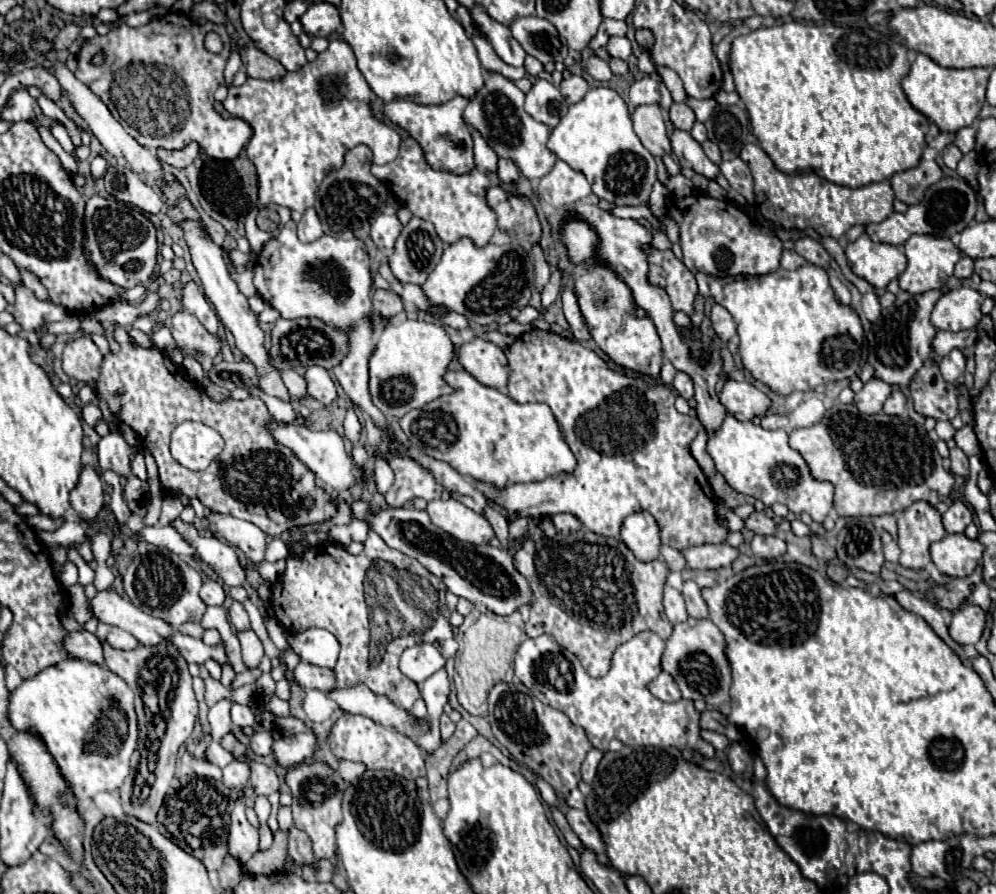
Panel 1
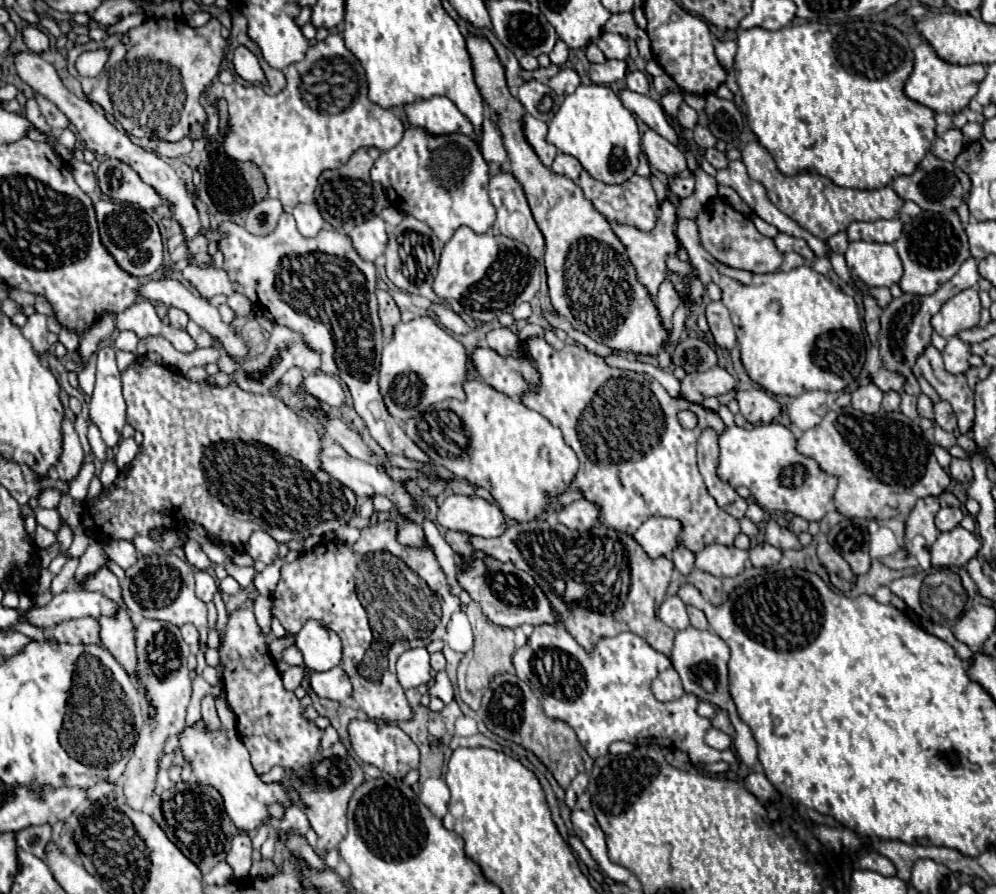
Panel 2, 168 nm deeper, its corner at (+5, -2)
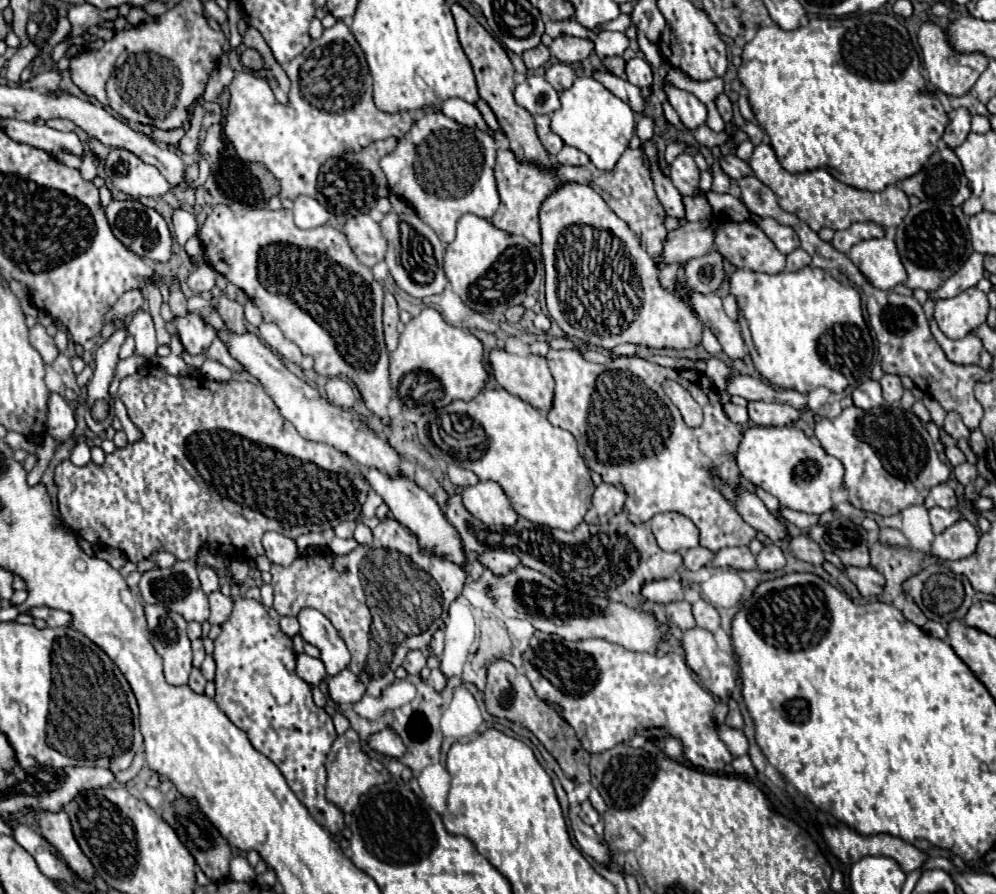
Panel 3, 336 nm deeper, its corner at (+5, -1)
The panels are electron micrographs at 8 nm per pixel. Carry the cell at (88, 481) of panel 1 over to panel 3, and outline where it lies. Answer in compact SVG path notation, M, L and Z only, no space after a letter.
M52 393L50 403L48 403L46 433L60 445L74 437L74 427L76 427L76 419L74 419L72 407L68 405L68 401L64 397L60 397L58 393Z

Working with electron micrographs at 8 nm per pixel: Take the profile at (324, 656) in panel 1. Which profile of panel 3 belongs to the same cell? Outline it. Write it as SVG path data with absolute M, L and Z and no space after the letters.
M302 609L298 613L298 621L302 639L320 651L320 661L326 665L328 675L336 675L348 667L350 653L346 649L346 643L320 611Z

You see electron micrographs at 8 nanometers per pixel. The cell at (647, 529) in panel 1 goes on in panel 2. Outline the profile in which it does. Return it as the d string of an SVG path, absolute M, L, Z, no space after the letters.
M648 518L634 534L650 558L670 556L680 546L680 522L676 518Z

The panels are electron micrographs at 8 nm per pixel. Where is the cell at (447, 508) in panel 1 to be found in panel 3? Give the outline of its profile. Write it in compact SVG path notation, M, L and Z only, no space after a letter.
M480 481L476 487L466 487L460 495L462 505L488 527L510 527L518 519L508 497L504 497L504 491L494 481Z

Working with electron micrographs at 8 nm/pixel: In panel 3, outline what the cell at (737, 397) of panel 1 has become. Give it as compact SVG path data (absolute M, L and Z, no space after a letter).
M750 401L748 415L756 425L788 425L798 419L798 409L782 403L766 403L766 401Z

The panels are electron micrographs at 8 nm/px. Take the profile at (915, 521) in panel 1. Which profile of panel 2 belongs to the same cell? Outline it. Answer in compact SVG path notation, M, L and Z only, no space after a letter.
M922 498L916 502L914 510L910 512L906 520L906 548L910 548L914 536L924 536L926 546L932 546L932 542L938 538L938 530L934 526L934 516L940 510L940 498Z

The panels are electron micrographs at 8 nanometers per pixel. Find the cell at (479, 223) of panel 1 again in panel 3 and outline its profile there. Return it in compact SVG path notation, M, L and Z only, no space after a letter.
M428 111L422 119L418 119L412 125L412 129L398 141L396 149L380 159L380 167L388 179L390 191L394 191L398 197L410 203L416 215L436 231L442 243L450 243L454 239L456 221L464 213L474 213L482 219L490 219L496 213L500 205L500 197L492 173L494 163L496 163L494 137L490 137L486 131L464 127L448 119L440 111Z

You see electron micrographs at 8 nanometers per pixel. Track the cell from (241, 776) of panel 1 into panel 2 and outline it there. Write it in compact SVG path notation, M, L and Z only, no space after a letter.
M238 832L232 838L232 848L226 856L226 864L232 868L234 878L246 878L252 866L252 844L248 834Z

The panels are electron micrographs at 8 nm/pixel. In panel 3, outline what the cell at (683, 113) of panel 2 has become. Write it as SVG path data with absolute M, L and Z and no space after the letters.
M664 83L664 93L666 93L670 105L674 107L674 111L680 115L680 121L690 131L694 131L696 127L706 123L706 105L700 103L692 93L678 89L670 83Z

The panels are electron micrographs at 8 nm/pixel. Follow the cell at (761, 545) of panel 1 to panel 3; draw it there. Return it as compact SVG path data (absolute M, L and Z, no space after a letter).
M764 545L756 557L756 563L760 571L776 571L786 565L786 557L776 545Z

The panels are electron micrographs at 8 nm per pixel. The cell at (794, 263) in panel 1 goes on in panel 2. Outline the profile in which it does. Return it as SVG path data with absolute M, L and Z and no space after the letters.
M792 252L792 254L784 254L782 270L792 270L792 268L796 268L796 266L804 266L804 264L806 264L806 260L804 260L800 254L796 254L796 252Z

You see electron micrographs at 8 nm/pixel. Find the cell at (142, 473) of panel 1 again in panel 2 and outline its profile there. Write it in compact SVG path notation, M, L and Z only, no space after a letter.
M126 438L118 444L118 452L116 452L116 464L122 470L138 452L138 444L134 442L134 438Z

